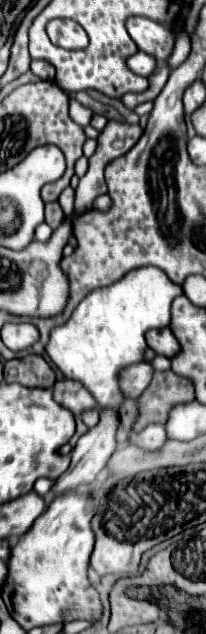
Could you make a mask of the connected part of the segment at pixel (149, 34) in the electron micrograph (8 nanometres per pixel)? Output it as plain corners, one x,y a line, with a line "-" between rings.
142,16
131,17
127,20
126,29
130,32
138,49
144,50
156,60
156,70
152,72
152,76
148,76
150,86
144,92
128,92
126,96
122,96
122,102
128,108
136,108
136,104
140,102
154,100
164,88
170,75
168,58
172,54
174,40
178,36
178,28
180,28
180,22
174,22
172,26
172,24
160,24

